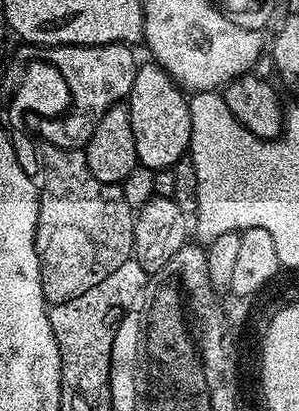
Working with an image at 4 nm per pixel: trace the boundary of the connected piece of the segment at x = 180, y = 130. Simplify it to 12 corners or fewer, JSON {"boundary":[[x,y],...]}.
{"boundary":[[159,63],[128,106],[136,157],[164,171],[189,152],[190,104]]}

